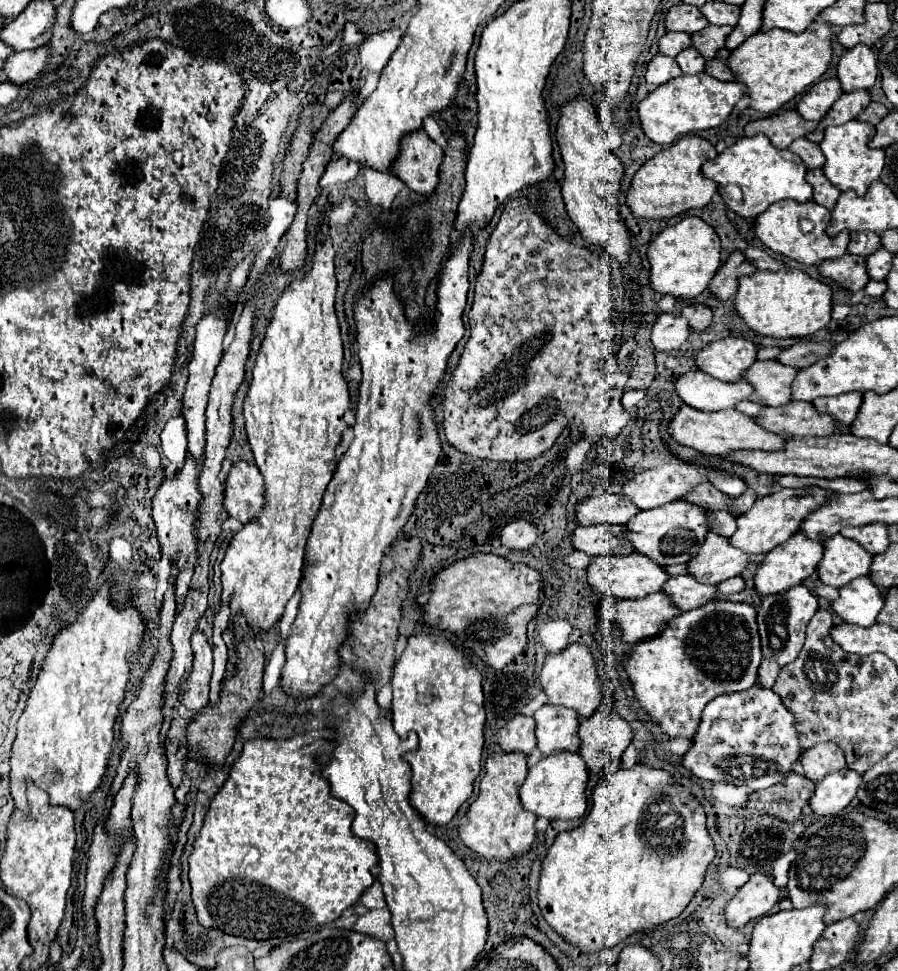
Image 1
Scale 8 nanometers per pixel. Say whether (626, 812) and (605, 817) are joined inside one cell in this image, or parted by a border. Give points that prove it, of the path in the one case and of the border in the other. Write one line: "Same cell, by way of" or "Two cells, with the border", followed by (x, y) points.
Same cell, by way of (606, 819)

